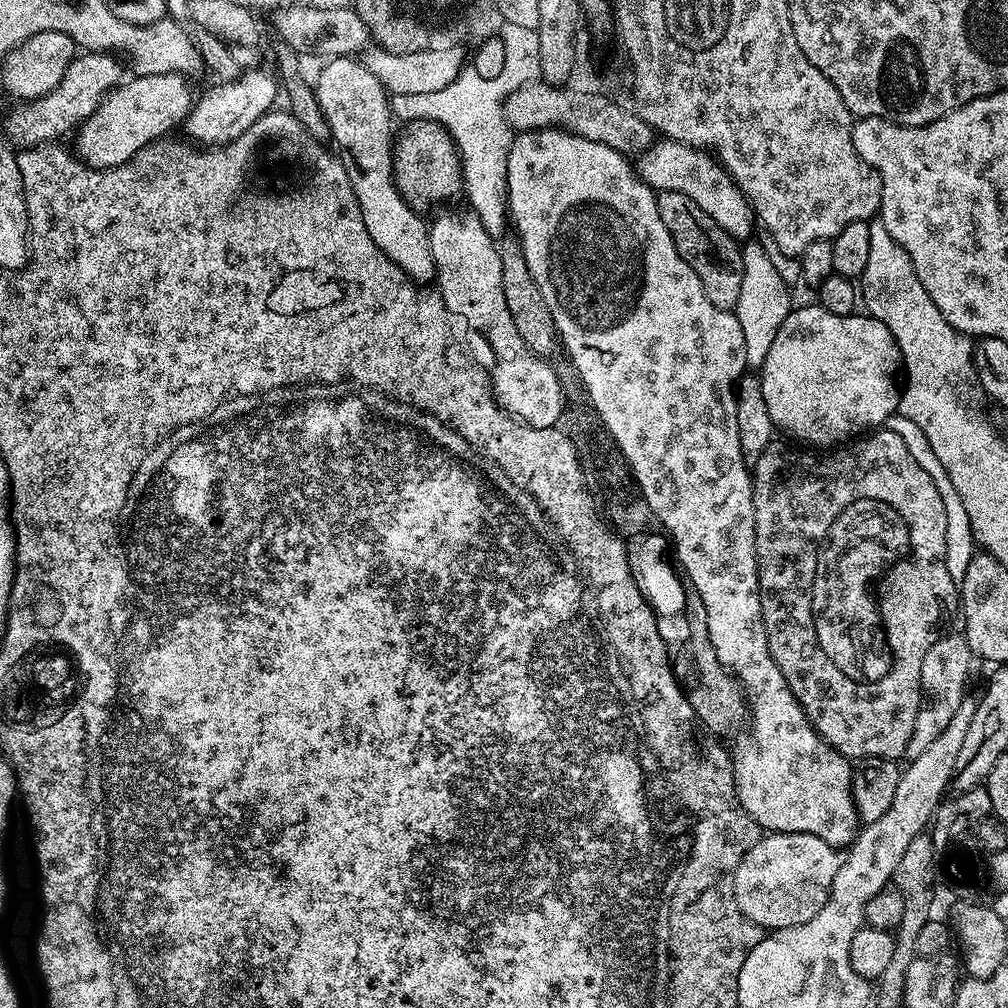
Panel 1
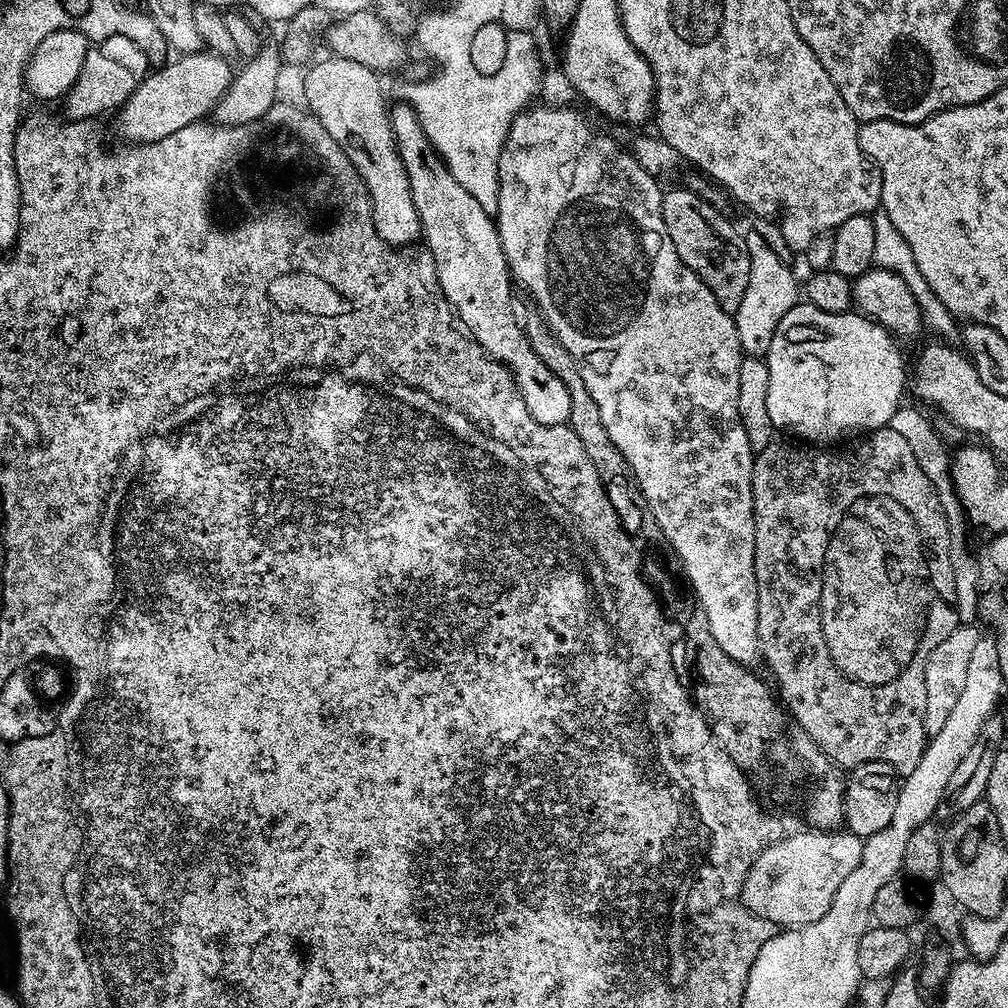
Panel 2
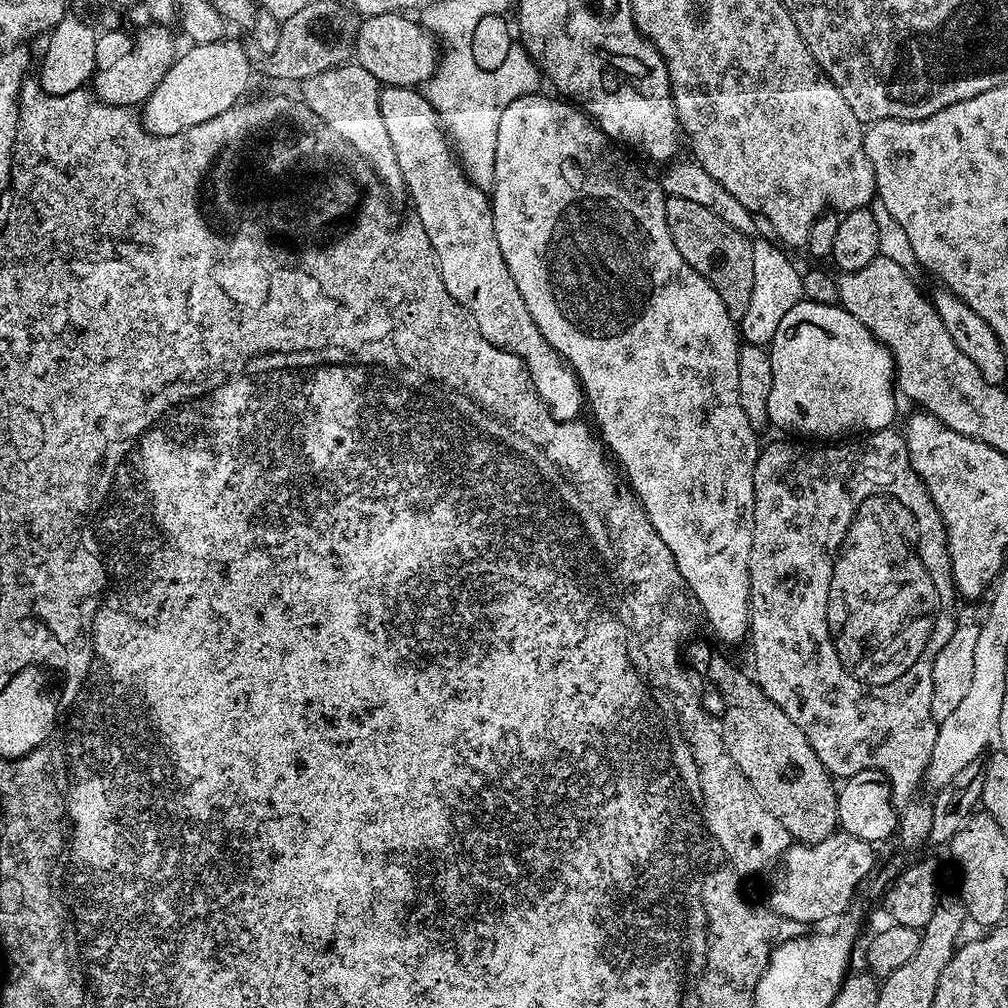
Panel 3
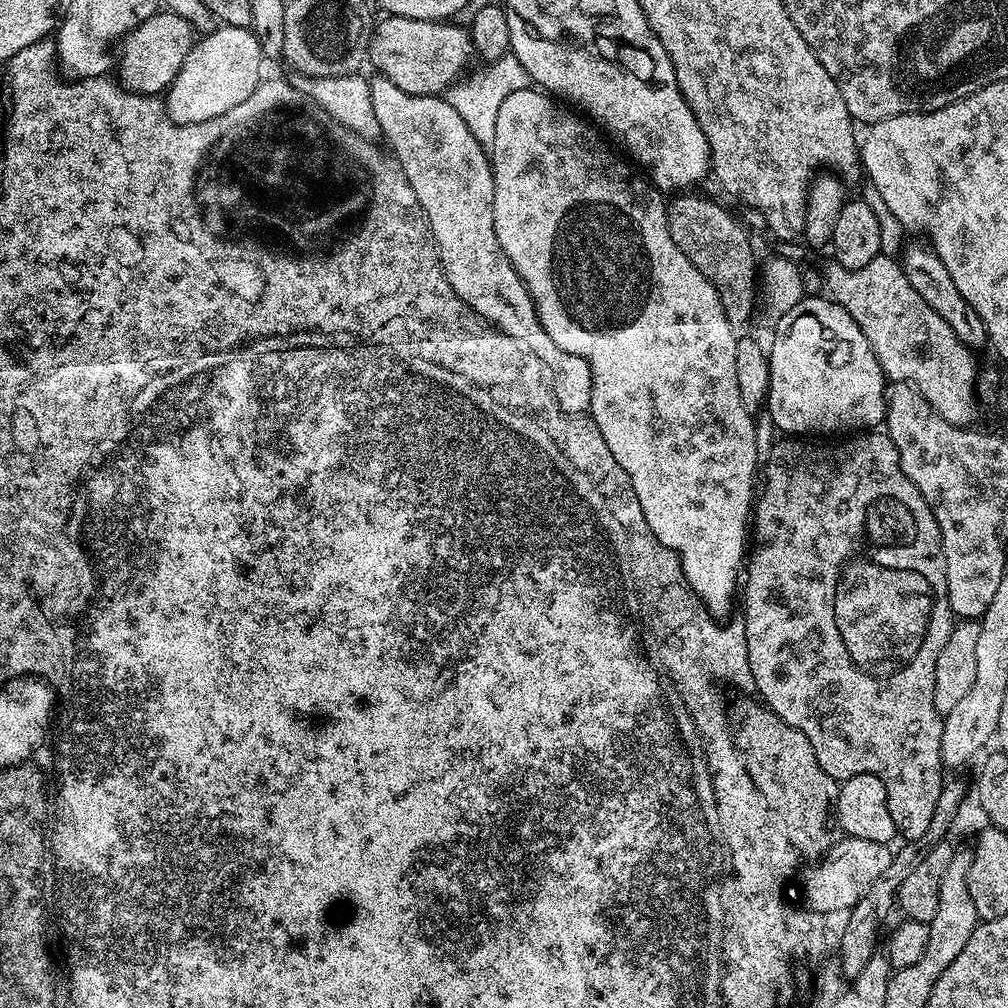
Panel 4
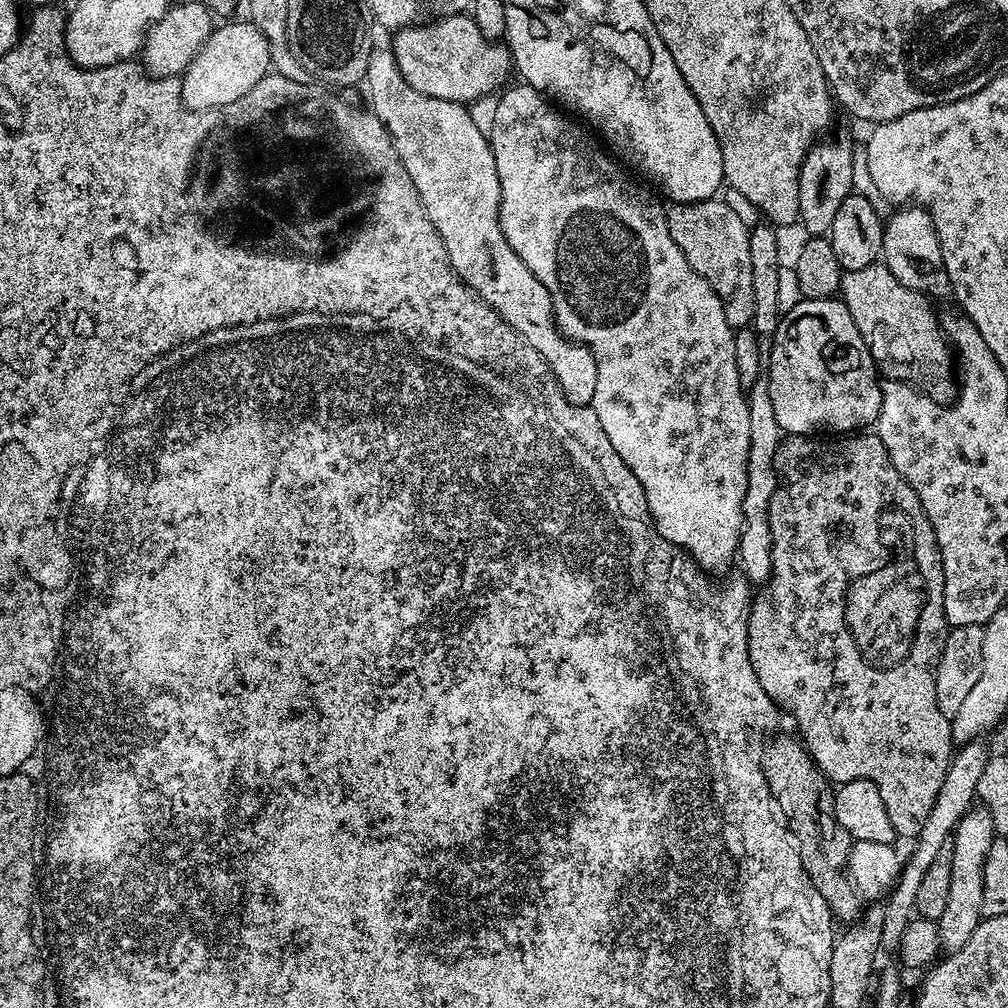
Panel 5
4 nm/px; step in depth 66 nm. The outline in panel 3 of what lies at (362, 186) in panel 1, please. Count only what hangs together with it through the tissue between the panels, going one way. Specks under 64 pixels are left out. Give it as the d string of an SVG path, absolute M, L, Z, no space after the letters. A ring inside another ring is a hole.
M349 62L339 64L336 68L322 70L322 74L314 74L299 81L299 99L303 100L318 118L322 118L336 131L376 172L376 177L384 184L393 197L404 196L406 189L402 170L398 170L398 154L394 154L394 146L390 142L390 133L382 123L382 110L380 109L381 84L360 64Z

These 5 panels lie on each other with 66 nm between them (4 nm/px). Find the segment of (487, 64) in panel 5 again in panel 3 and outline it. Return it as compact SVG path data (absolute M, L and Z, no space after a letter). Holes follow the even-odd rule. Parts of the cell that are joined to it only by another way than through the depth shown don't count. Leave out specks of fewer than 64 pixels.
M387 12L359 21L356 29L355 63L360 64L381 86L416 88L424 86L436 72L438 40L423 27L419 19L408 14Z

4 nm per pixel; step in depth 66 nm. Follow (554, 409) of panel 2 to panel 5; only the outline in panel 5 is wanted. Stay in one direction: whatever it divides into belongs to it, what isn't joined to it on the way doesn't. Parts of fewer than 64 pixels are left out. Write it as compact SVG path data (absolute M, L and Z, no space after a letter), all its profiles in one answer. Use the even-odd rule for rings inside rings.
M373 47L363 83L368 84L369 102L367 103L370 105L370 110L384 123L384 129L388 132L392 145L398 150L418 190L422 206L446 246L446 254L450 258L452 268L459 274L460 281L467 288L477 292L523 340L530 342L530 346L534 346L534 350L542 354L542 358L548 363L557 382L560 383L564 397L571 404L591 405L594 386L598 386L598 366L594 354L585 345L567 339L556 327L550 294L546 286L542 286L542 282L538 282L530 266L526 266L526 262L522 262L522 258L514 254L510 242L506 242L502 234L500 183L489 137L474 126L474 119L471 118L469 109L465 105L418 94L418 90L414 90L414 86L410 86L410 82L402 78L402 70L398 70L398 62L394 58L391 47Z

